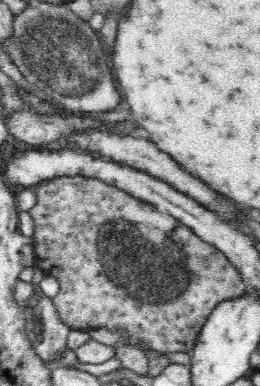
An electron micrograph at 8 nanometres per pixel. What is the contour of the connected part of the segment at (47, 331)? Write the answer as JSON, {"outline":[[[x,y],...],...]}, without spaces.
{"outline":[[[44,295],[36,301],[36,306],[42,339],[40,343],[37,343],[34,354],[46,360],[54,359],[56,353],[64,351],[64,358],[62,360],[64,367],[78,363],[76,354],[72,350],[66,352],[66,341],[72,330],[60,321],[58,310],[56,310],[56,306],[52,303],[52,299]]]}

